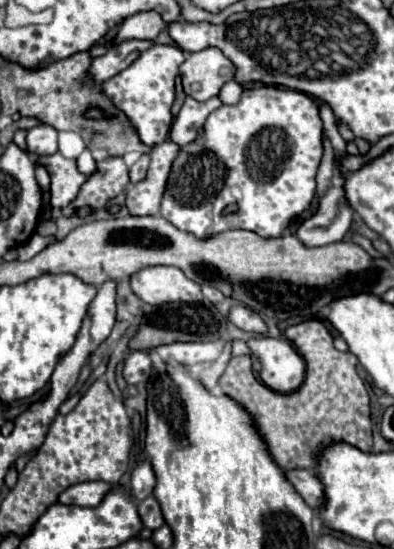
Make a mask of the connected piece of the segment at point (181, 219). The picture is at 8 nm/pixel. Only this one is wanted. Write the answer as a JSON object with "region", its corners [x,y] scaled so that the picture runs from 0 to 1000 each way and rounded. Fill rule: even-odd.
{"region":[[[693,157],[622,164],[612,186],[596,193],[566,189],[525,215],[500,255],[459,270],[414,353],[409,393],[500,434],[525,434],[586,415],[642,419],[670,434],[713,430],[744,399],[784,379],[799,353],[799,317],[820,281],[820,226],[805,197],[810,189],[789,175]],[[591,368],[607,375],[607,386],[571,393],[566,379]]]}

